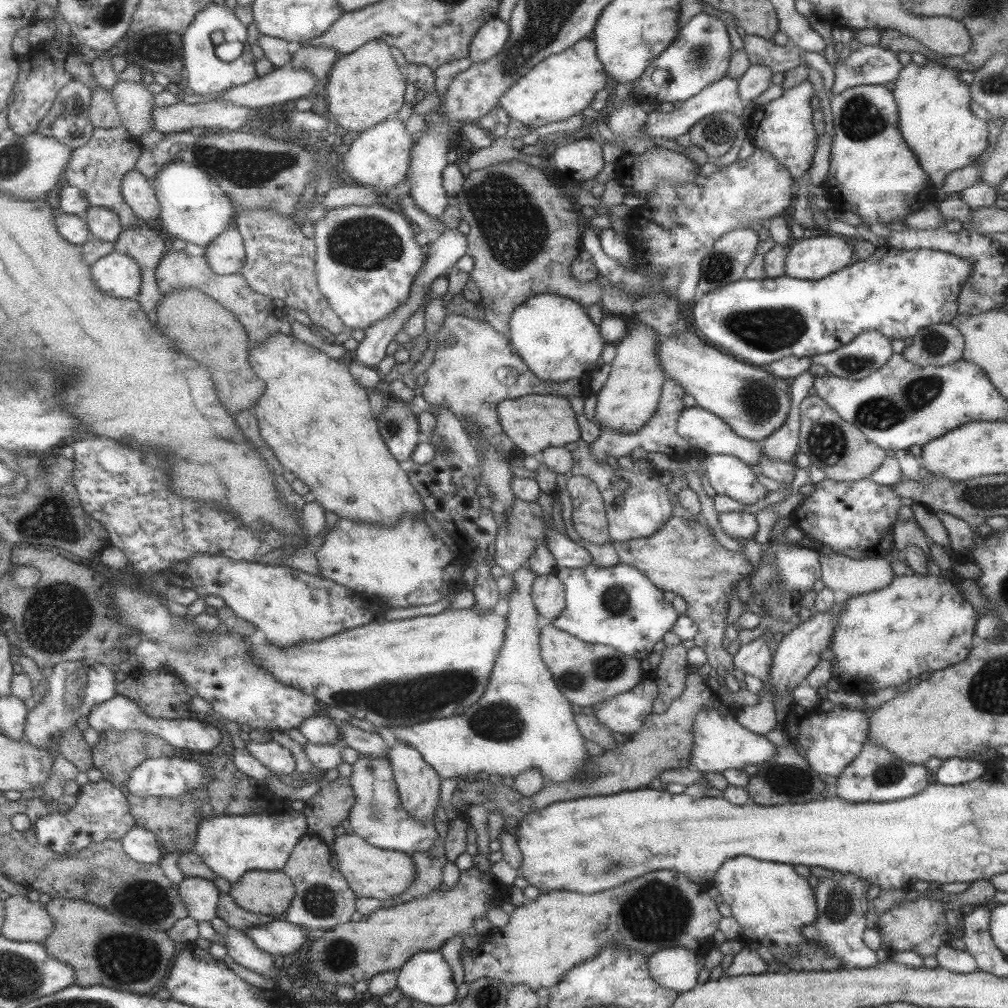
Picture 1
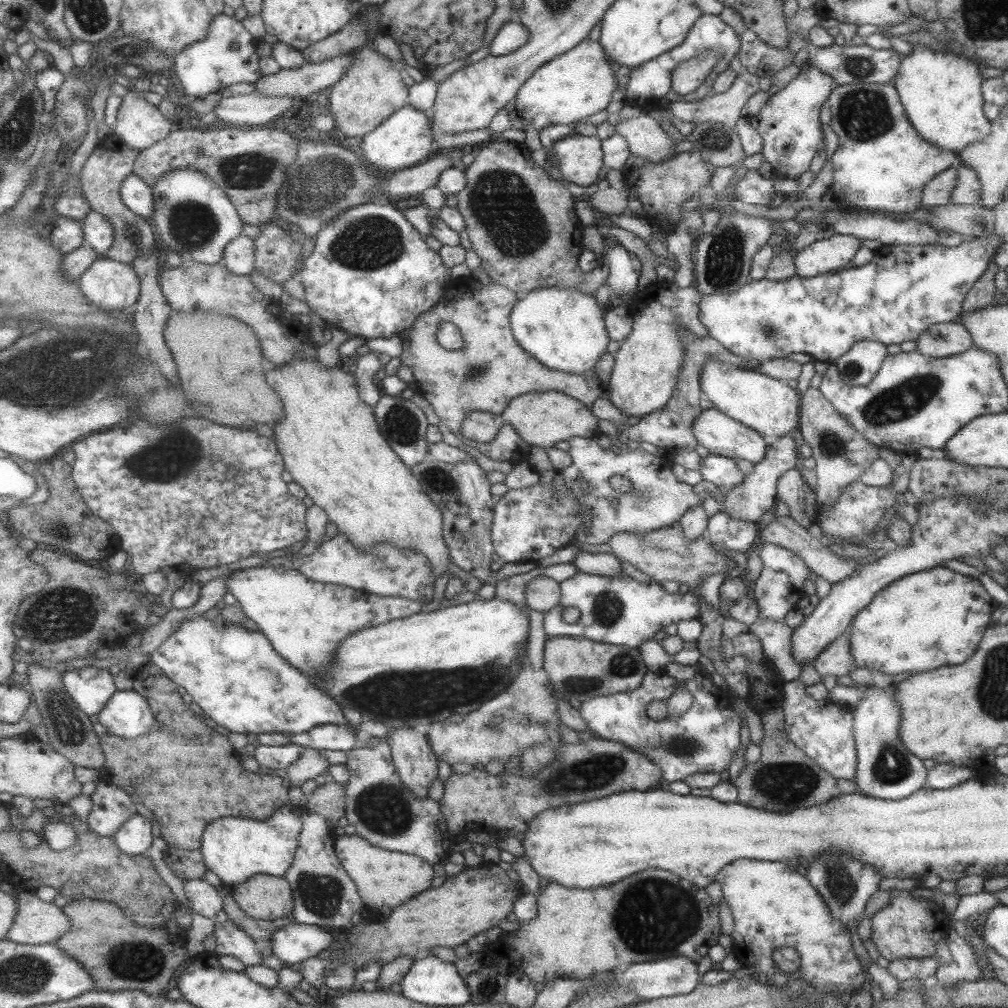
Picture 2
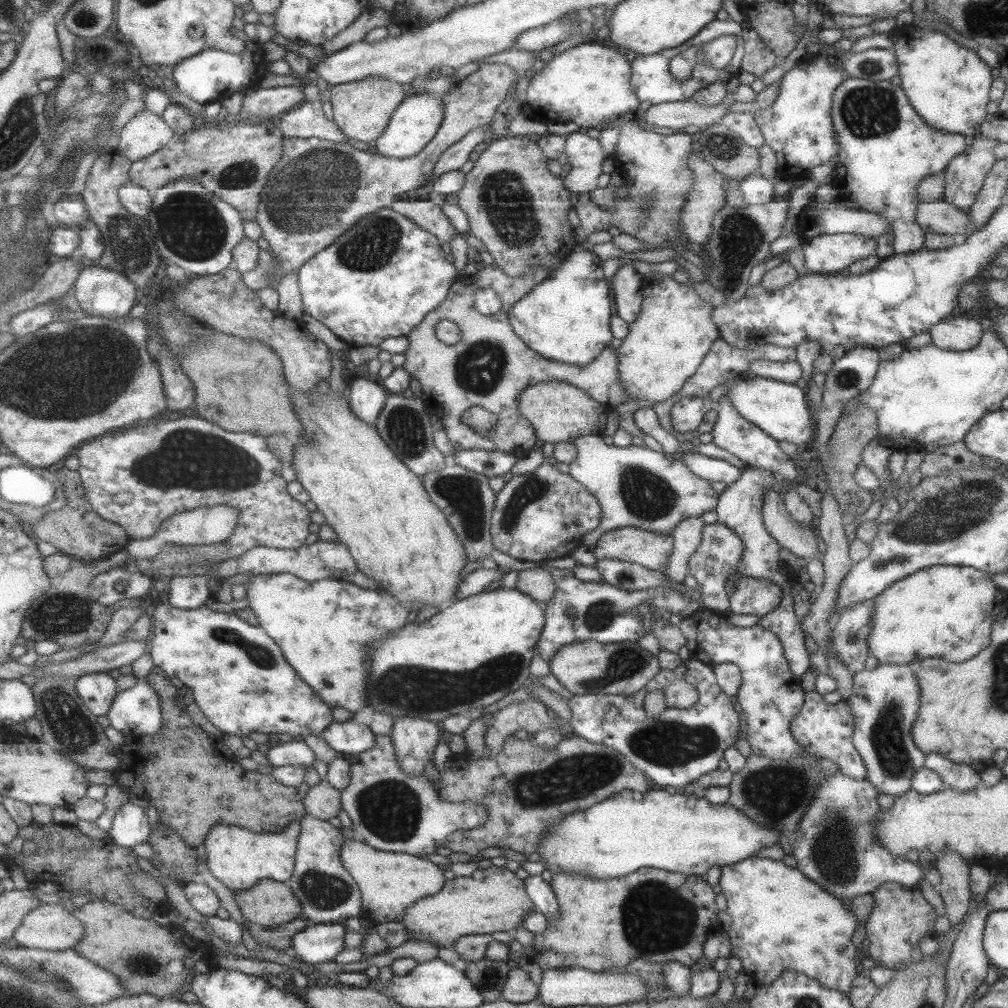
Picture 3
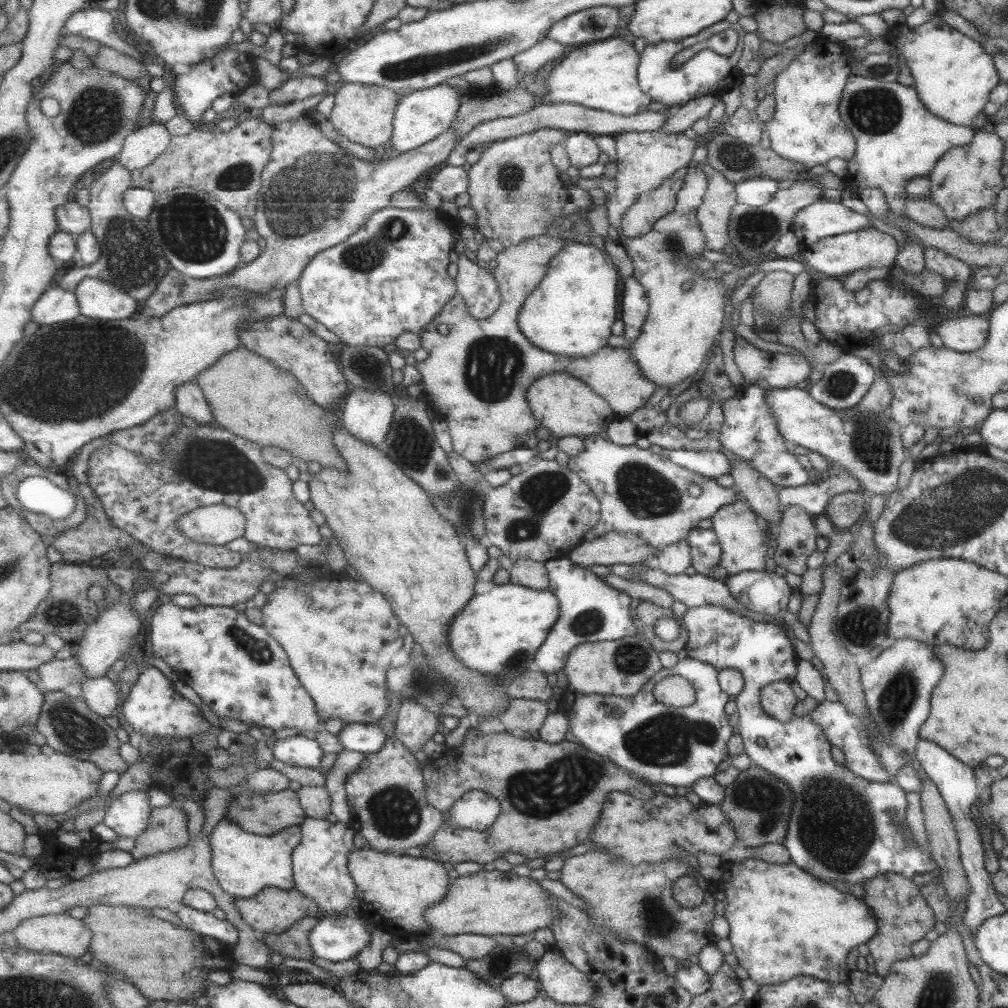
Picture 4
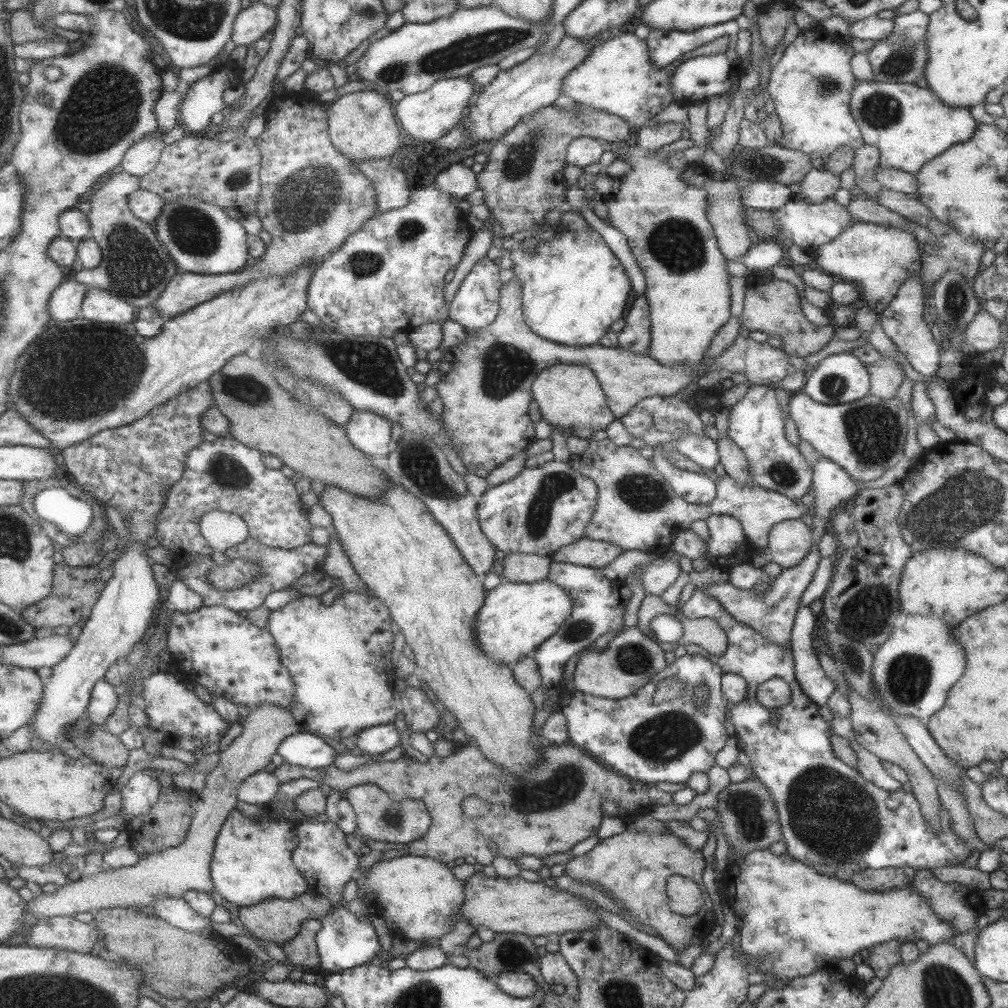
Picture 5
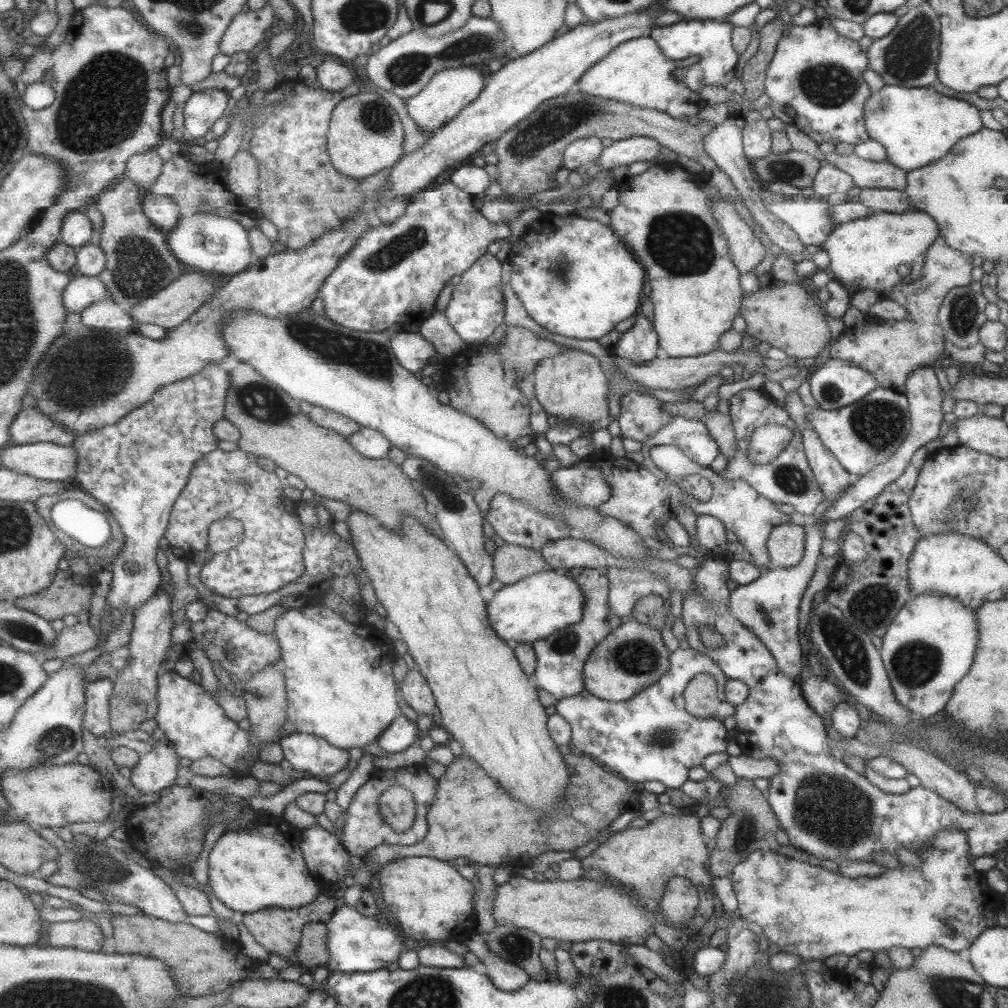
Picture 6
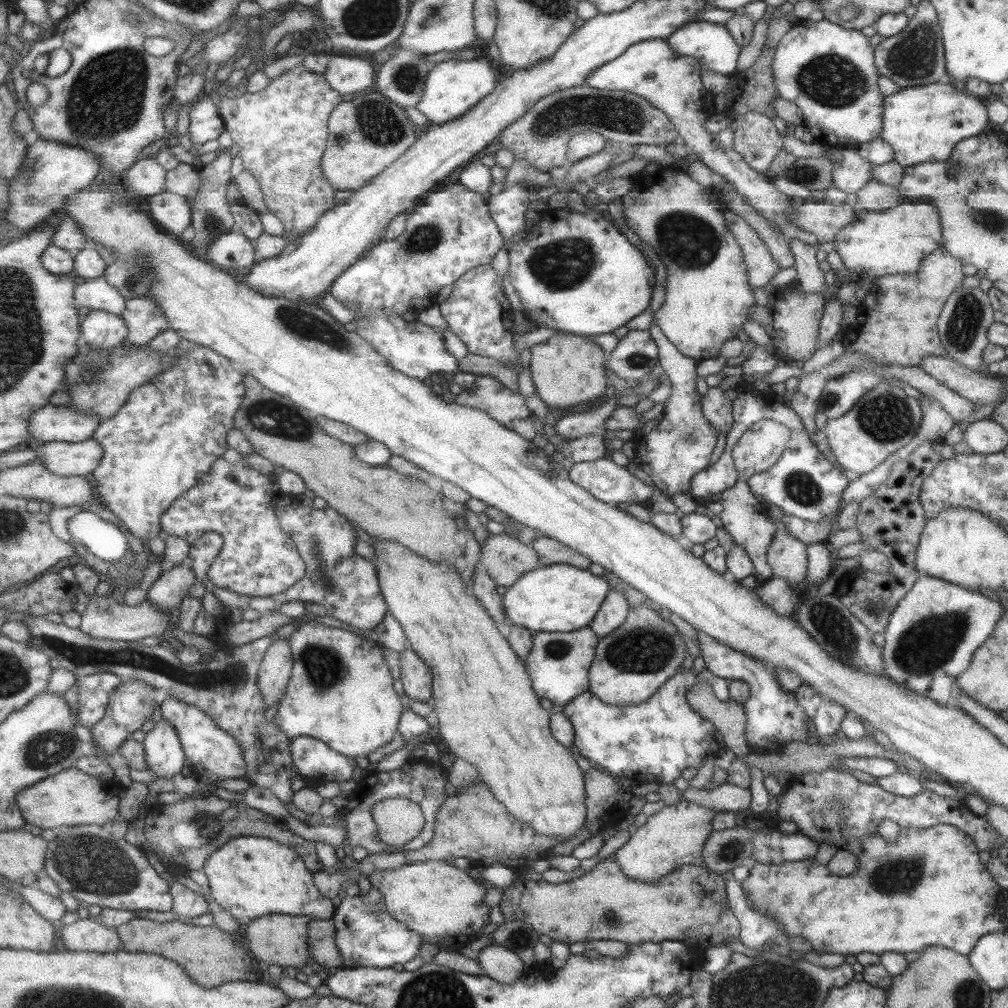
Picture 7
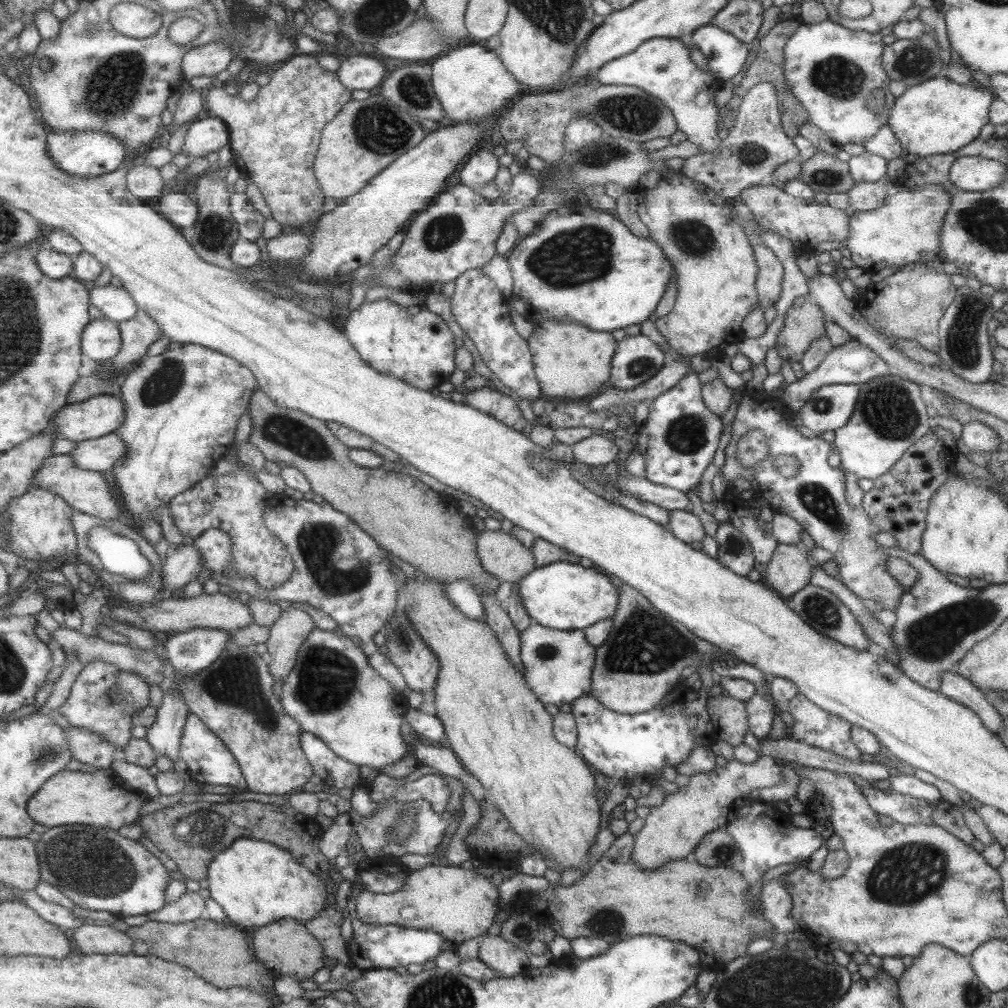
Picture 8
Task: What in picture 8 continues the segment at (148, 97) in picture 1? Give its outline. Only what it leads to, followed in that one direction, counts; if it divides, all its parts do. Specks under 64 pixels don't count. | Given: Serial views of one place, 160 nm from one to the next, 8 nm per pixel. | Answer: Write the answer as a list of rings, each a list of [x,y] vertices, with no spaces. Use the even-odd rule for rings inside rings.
[[[145,162],[128,171],[128,187],[139,198],[159,198],[169,190],[161,169]]]

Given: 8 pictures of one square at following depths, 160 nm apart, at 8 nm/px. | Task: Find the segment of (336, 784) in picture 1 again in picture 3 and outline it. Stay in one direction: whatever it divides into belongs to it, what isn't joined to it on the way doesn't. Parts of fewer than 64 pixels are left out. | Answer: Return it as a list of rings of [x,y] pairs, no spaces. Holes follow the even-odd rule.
[[[327,778],[310,787],[304,797],[308,814],[331,820],[339,816],[342,808],[342,790],[335,788]]]

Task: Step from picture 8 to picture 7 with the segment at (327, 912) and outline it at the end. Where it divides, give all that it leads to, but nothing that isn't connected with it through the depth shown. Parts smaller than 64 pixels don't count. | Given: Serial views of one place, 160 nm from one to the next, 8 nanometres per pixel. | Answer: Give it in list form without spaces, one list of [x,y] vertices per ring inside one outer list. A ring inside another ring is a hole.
[[[313,919],[310,922],[309,951],[313,961],[323,967],[343,966],[343,955],[336,943],[336,922],[333,919]]]

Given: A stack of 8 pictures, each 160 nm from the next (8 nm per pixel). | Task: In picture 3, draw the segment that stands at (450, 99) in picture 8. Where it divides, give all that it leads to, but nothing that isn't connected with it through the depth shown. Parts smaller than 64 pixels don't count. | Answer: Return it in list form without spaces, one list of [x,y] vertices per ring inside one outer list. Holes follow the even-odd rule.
[[[411,93],[400,105],[397,105],[395,112],[389,117],[389,124],[384,133],[377,138],[377,153],[385,158],[407,158],[415,156],[436,136],[442,119],[442,102],[440,97],[424,93]]]

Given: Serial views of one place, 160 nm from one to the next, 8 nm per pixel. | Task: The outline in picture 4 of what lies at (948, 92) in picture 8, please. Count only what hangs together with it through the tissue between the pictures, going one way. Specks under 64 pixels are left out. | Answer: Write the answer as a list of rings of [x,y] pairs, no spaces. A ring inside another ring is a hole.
[[[858,75],[847,77],[837,112],[855,139],[853,156],[846,160],[847,172],[841,179],[844,188],[854,196],[863,188],[880,190],[888,210],[896,216],[904,216],[905,183],[915,177],[927,176],[946,150],[971,143],[975,132],[975,129],[949,124],[933,116],[919,102],[911,85]]]

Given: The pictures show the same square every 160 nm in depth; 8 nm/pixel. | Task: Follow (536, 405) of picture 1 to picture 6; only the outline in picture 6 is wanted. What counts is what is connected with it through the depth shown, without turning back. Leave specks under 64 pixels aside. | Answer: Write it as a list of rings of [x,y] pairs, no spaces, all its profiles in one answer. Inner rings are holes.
[[[568,349],[562,354],[544,358],[533,372],[534,398],[551,416],[582,425],[584,435],[592,430],[607,428],[610,415],[607,411],[608,377],[599,367],[599,361],[579,350]]]

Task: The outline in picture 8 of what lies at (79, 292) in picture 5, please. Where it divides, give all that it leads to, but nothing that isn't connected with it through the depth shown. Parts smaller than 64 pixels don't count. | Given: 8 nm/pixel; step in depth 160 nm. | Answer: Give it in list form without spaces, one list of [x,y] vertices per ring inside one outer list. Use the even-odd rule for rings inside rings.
[[[112,284],[107,286],[94,286],[90,290],[92,304],[102,314],[116,321],[118,324],[133,318],[139,310],[131,293],[123,288]]]

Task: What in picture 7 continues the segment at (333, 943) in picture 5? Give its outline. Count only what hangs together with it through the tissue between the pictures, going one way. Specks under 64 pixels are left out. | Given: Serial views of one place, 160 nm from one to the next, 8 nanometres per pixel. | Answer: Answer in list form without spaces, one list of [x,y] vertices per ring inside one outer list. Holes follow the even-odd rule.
[[[372,886],[369,892],[359,896],[345,896],[335,916],[336,943],[343,955],[342,969],[359,967],[391,968],[393,964],[405,964],[419,952],[422,944],[420,935],[407,926],[401,926],[401,921],[386,914],[384,911],[384,895]]]

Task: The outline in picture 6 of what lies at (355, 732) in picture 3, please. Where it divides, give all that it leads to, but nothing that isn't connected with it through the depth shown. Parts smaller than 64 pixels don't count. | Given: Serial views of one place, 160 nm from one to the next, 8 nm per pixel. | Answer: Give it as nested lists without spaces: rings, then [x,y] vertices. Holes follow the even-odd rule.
[[[402,714],[377,737],[377,747],[389,754],[403,752],[414,744],[419,732],[415,724]]]

